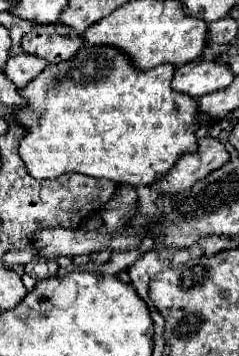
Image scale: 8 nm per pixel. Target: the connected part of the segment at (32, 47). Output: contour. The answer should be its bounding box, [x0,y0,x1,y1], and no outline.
[22,23,84,63]

